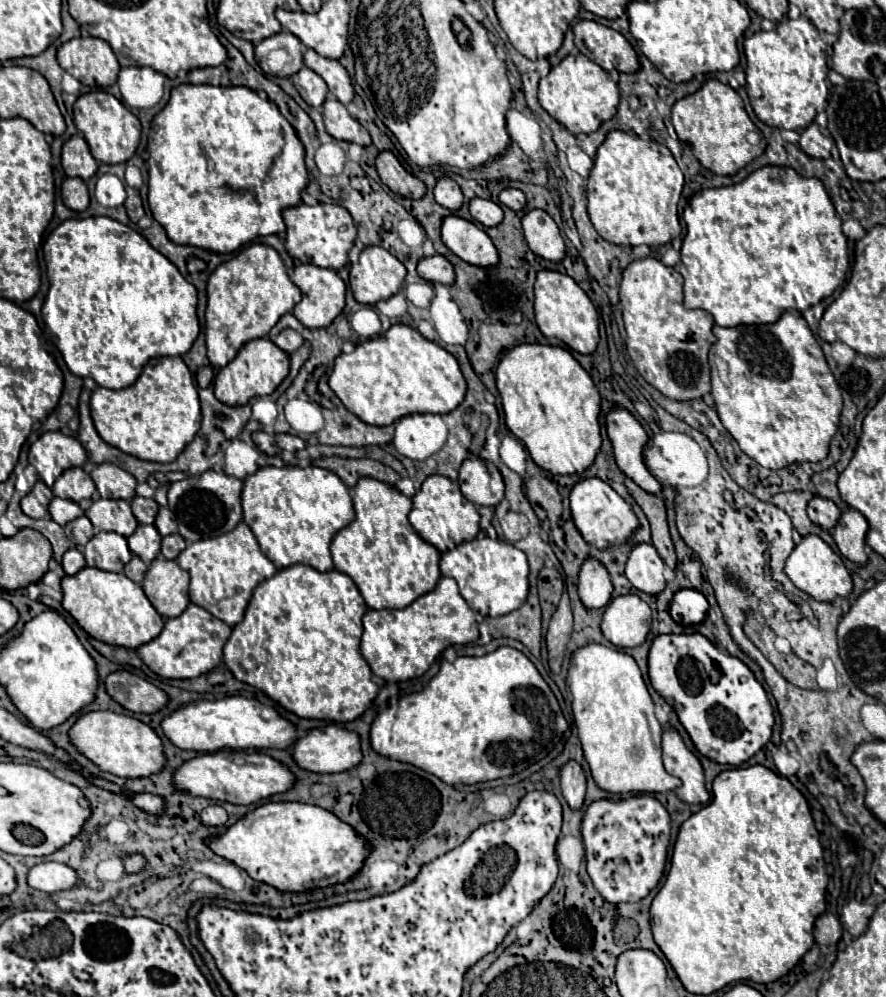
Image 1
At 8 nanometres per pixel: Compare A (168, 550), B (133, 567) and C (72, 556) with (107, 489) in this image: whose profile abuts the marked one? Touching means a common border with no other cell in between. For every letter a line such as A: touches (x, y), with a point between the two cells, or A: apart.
A: apart
B: apart
C: apart

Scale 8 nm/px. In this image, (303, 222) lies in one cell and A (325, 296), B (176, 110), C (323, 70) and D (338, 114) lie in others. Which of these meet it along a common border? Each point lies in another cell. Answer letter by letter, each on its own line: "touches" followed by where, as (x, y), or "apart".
A: touches (317, 265)
B: touches (282, 216)
C: apart
D: apart

